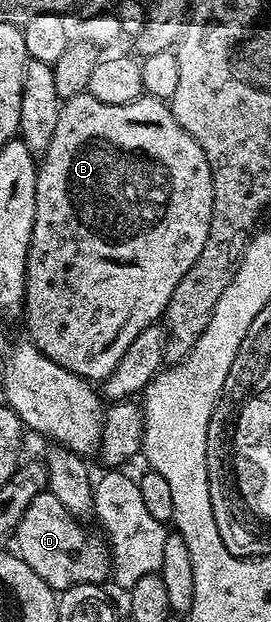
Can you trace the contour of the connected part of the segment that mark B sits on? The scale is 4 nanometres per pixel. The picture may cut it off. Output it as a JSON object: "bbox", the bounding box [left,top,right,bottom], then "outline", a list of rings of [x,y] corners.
{"bbox":[22,92,214,382],"outline":[[[88,92],[78,94],[74,98],[63,101],[59,105],[54,126],[54,138],[50,138],[50,146],[39,157],[36,170],[36,205],[34,206],[34,230],[28,247],[26,258],[26,280],[24,282],[24,303],[22,305],[22,321],[28,327],[27,339],[50,362],[58,362],[75,376],[89,382],[103,382],[122,362],[122,354],[130,350],[130,342],[142,334],[142,330],[153,327],[163,317],[166,306],[170,302],[170,294],[178,287],[178,282],[186,278],[186,270],[198,262],[198,254],[202,254],[202,246],[206,246],[206,238],[210,234],[210,218],[214,210],[214,182],[210,174],[210,162],[206,162],[206,154],[182,126],[174,118],[171,107],[163,100],[152,96],[141,96],[134,102],[126,102],[122,106],[110,106],[110,102],[98,102]]]}

